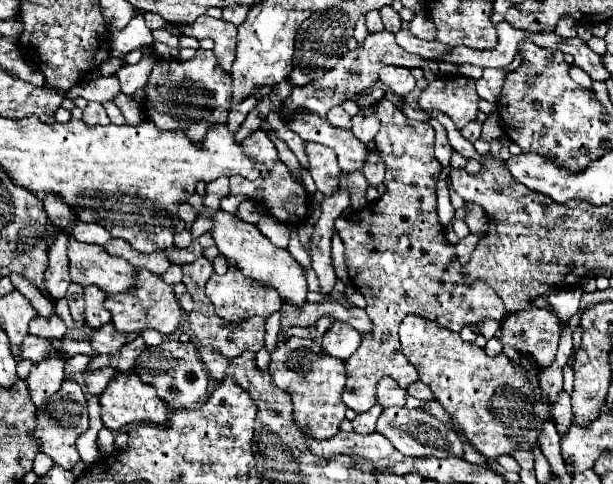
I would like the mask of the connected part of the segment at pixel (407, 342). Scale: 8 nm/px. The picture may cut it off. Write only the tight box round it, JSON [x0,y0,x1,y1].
[399,316,553,460]

